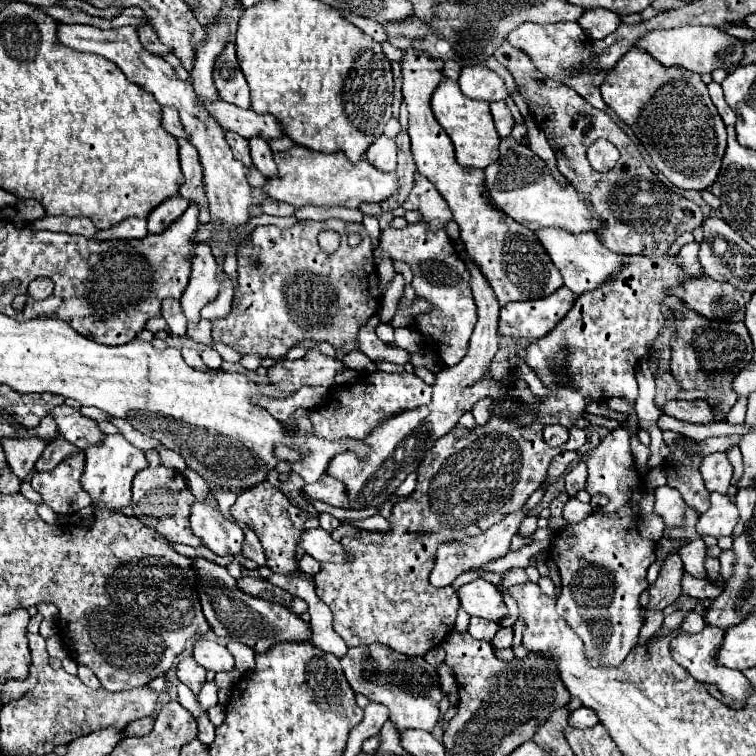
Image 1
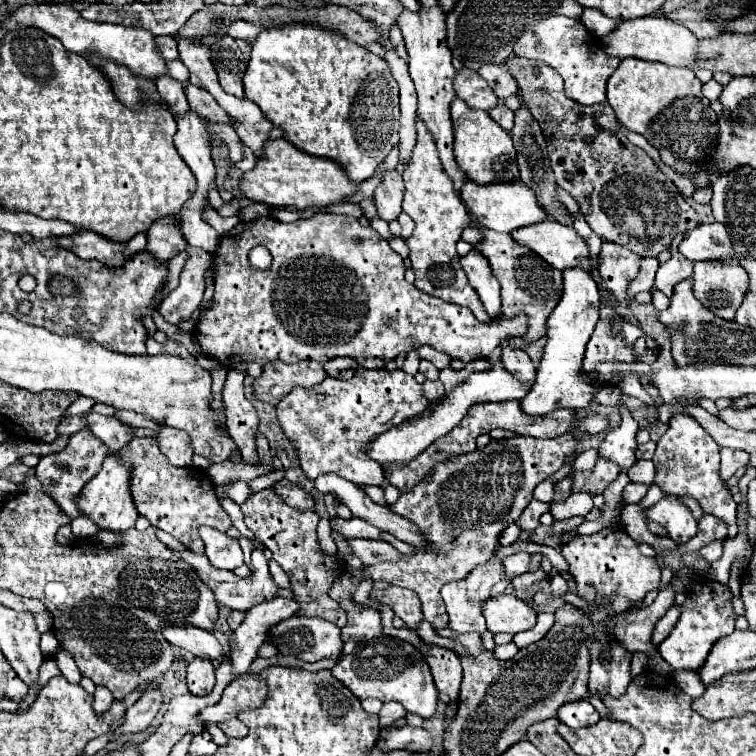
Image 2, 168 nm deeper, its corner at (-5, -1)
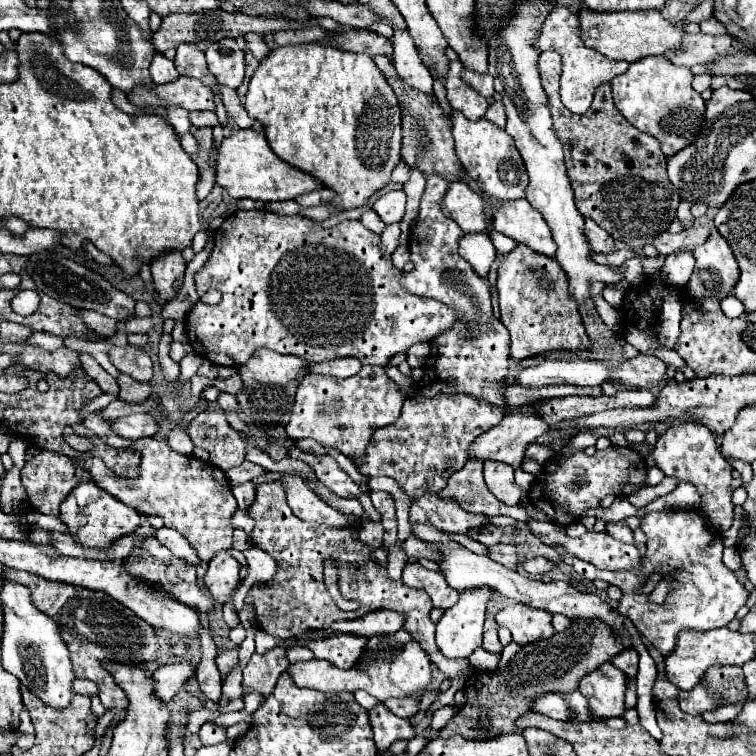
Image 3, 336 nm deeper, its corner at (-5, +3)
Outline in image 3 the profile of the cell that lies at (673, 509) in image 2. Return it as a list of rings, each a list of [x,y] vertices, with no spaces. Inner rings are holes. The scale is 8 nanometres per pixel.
[[[670,510],[670,512],[648,512],[642,520],[644,534],[648,536],[646,542],[646,556],[644,556],[644,572],[636,576],[634,572],[610,572],[598,570],[596,566],[586,564],[584,560],[572,556],[570,552],[562,550],[560,546],[554,550],[560,558],[570,564],[582,578],[586,580],[606,580],[618,588],[622,588],[624,596],[618,604],[618,612],[628,616],[640,634],[644,634],[652,646],[660,650],[662,656],[668,656],[678,642],[678,634],[684,630],[694,632],[708,632],[714,628],[728,626],[736,618],[736,612],[746,604],[748,592],[738,582],[734,572],[730,572],[722,562],[722,538],[720,532],[714,530],[704,522],[698,510]],[[660,568],[662,576],[672,580],[672,590],[666,602],[652,604],[646,596],[636,594],[636,590],[648,580],[648,576]]]

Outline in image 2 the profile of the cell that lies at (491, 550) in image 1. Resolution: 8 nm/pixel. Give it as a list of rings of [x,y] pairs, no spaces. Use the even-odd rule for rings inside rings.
[[[490,558],[486,564],[476,566],[464,580],[452,582],[452,584],[444,584],[442,586],[442,600],[446,602],[446,612],[450,616],[448,620],[448,628],[456,634],[468,634],[468,632],[486,632],[486,620],[482,614],[482,604],[484,600],[490,600],[490,590],[492,586],[504,578],[504,566],[500,560]]]

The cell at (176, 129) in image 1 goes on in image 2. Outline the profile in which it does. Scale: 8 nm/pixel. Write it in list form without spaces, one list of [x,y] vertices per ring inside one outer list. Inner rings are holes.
[[[164,76],[164,80],[154,80],[156,86],[158,86],[158,92],[160,96],[164,98],[164,102],[178,114],[184,114],[188,112],[188,102],[186,102],[186,96],[184,96],[184,84],[180,80],[174,80],[170,76]]]

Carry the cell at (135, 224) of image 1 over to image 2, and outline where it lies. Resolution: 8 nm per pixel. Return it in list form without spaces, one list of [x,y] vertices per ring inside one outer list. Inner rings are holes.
[[[80,230],[72,236],[60,236],[58,244],[76,252],[76,256],[82,260],[100,260],[106,266],[120,266],[124,260],[128,260],[128,256],[146,248],[146,234],[136,234],[130,242],[116,244],[90,230]]]

